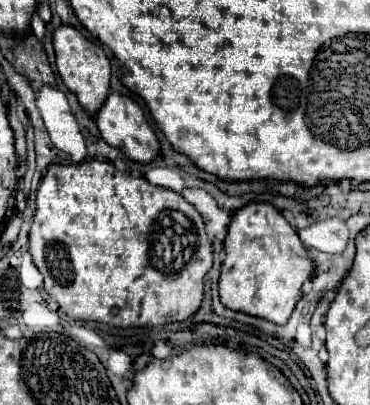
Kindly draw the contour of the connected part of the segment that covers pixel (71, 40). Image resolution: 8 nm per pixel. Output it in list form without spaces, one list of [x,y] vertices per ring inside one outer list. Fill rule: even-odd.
[[[67,24],[59,26],[53,32],[53,46],[57,52],[57,70],[61,74],[61,80],[77,96],[79,104],[91,116],[95,116],[95,112],[99,112],[99,104],[103,104],[103,100],[107,100],[107,92],[111,92],[109,90],[111,66],[109,66],[105,52],[99,46],[95,46],[93,42],[89,42],[87,38],[83,38],[83,34],[79,30],[75,30],[73,26],[67,26]]]

